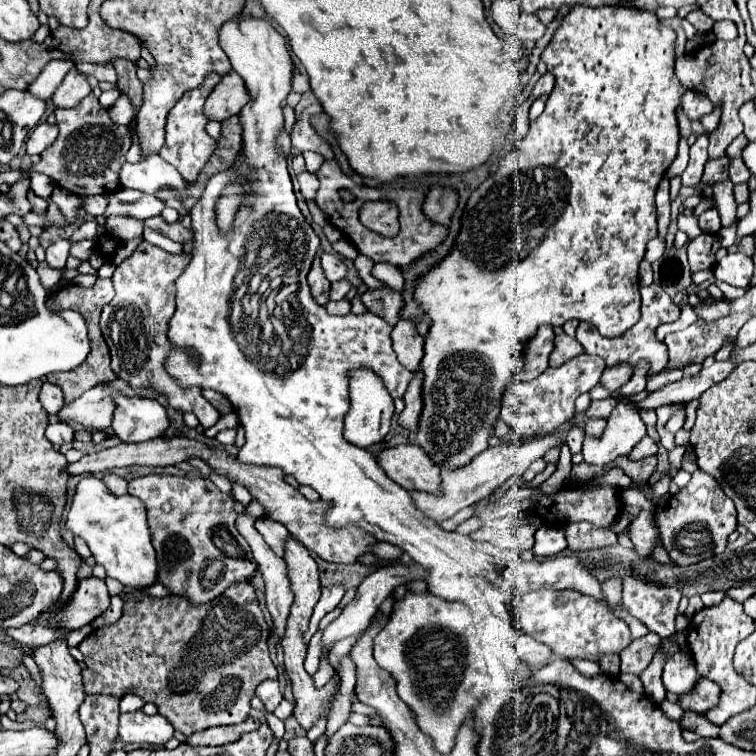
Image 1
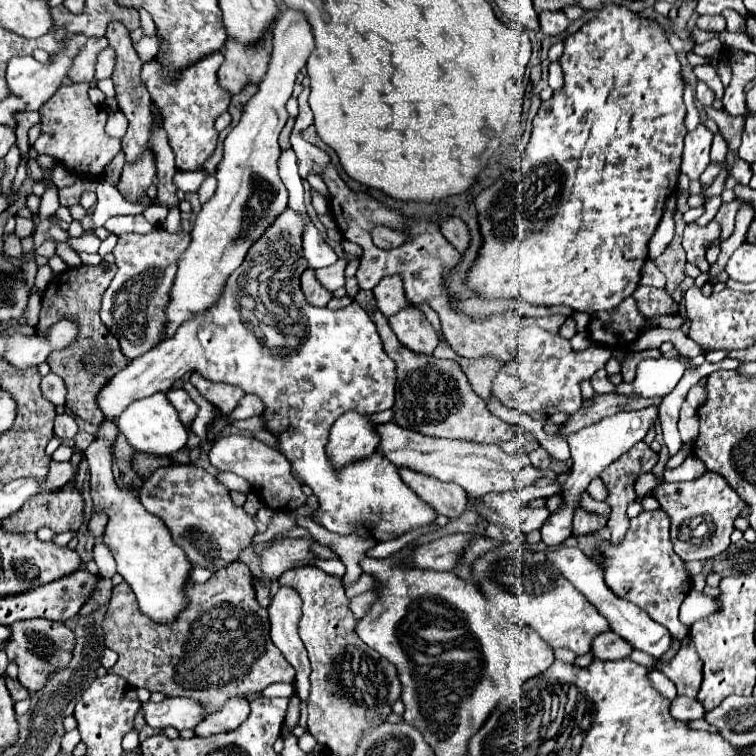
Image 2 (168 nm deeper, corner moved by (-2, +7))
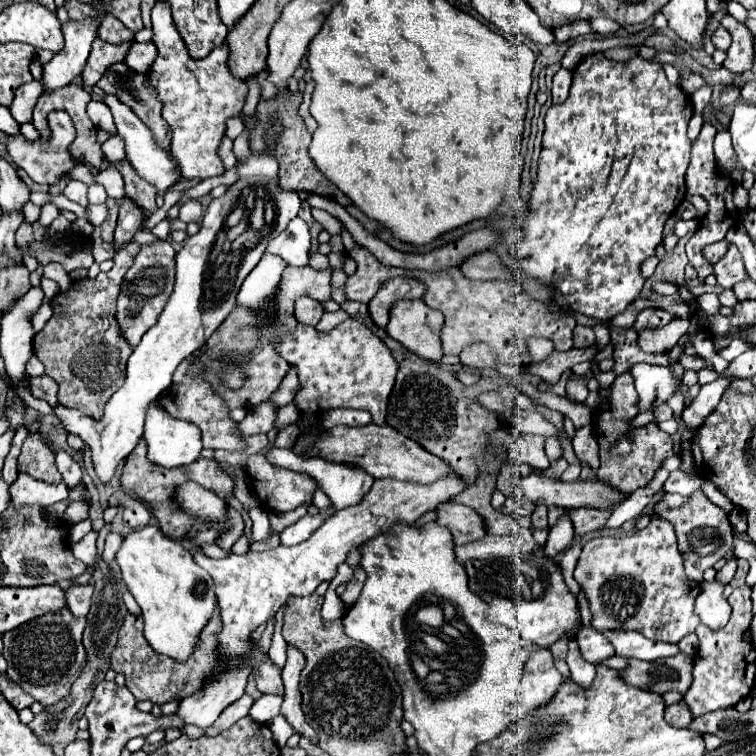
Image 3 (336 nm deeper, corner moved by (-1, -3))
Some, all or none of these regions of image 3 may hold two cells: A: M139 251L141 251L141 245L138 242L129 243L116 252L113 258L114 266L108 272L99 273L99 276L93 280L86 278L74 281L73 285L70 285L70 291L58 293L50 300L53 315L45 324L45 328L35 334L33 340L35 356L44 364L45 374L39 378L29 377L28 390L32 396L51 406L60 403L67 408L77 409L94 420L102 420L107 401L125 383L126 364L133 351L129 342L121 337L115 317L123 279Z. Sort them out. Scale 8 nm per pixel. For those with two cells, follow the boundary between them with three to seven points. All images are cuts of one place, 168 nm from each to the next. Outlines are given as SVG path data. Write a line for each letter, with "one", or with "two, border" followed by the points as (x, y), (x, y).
A: two, border (45, 374), (58, 386), (58, 402)

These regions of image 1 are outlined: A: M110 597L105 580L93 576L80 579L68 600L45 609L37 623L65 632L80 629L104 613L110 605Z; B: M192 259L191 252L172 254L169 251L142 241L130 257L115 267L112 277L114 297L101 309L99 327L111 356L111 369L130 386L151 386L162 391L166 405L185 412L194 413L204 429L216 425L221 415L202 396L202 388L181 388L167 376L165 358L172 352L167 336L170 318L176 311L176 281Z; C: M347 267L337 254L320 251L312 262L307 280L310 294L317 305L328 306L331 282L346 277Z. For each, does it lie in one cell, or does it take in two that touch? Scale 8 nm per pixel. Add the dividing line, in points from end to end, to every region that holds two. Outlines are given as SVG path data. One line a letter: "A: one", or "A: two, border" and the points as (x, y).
A: one
B: one
C: two, border (317, 255), (323, 275), (330, 282)

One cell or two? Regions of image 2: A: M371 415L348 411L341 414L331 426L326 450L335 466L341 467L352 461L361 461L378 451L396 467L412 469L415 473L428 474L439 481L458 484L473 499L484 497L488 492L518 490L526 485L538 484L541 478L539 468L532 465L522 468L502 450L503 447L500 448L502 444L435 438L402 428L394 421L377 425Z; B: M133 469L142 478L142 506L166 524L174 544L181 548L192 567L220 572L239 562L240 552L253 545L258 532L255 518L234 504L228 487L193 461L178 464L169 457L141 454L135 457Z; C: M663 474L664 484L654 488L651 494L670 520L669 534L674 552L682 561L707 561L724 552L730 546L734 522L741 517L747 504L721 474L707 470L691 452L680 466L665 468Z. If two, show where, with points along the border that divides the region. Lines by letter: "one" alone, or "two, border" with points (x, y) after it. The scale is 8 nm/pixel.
A: two, border (377, 425), (374, 428), (378, 433), (377, 450)
B: two, border (173, 462), (155, 468), (142, 479)
C: two, border (707, 471), (691, 480), (665, 481)

